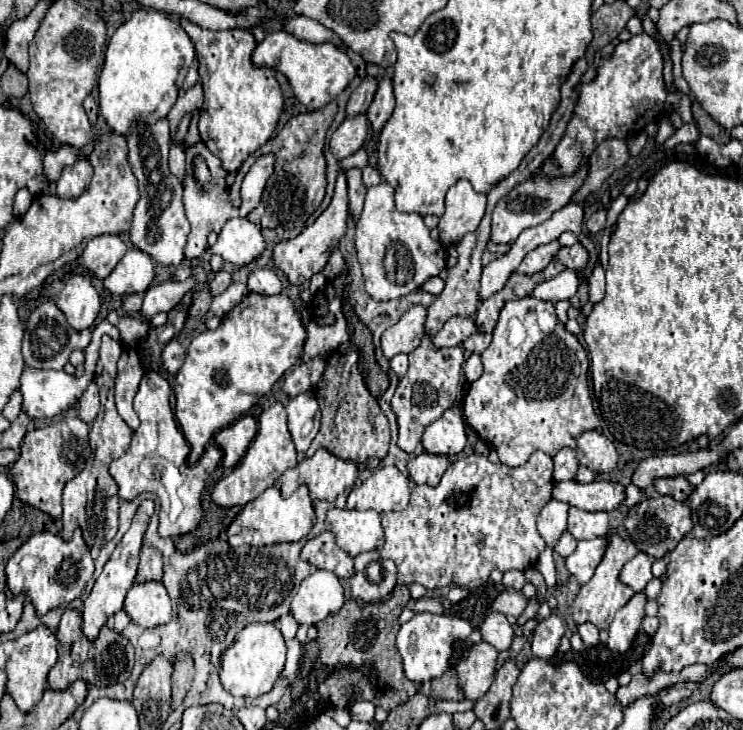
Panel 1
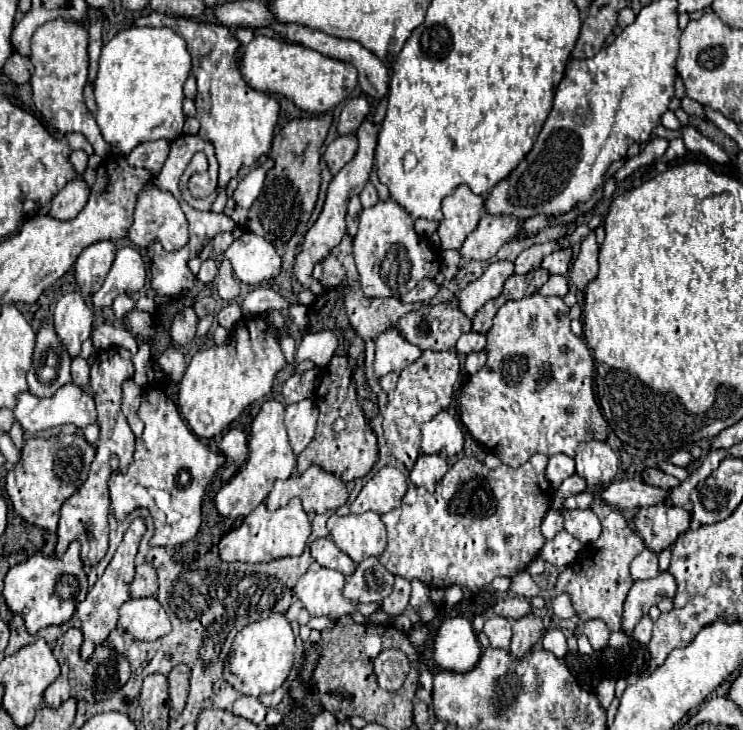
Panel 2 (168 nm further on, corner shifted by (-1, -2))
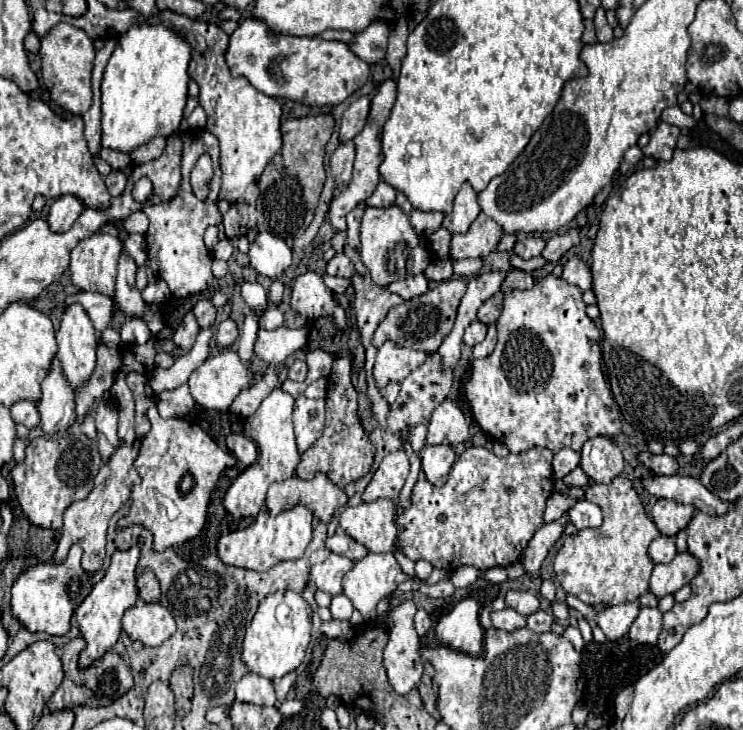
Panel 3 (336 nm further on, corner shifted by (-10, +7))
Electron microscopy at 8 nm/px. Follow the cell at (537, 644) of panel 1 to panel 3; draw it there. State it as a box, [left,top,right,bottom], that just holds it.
[563,626,583,652]

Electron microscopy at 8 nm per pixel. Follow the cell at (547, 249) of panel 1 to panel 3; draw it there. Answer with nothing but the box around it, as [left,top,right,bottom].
[515,236,545,260]

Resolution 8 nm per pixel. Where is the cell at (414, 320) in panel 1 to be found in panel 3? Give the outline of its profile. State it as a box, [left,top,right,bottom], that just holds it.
[373,340,427,388]

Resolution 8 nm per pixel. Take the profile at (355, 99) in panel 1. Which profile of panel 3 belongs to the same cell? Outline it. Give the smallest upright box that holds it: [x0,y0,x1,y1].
[339,96,371,142]

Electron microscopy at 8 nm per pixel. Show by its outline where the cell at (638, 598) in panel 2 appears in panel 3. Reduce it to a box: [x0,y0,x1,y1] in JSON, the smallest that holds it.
[649,552,699,598]

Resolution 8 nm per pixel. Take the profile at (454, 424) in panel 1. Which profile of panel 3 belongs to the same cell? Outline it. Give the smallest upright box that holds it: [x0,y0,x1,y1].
[427,400,469,446]

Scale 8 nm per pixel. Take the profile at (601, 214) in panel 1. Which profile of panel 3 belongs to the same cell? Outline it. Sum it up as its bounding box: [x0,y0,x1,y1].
[543,228,579,262]

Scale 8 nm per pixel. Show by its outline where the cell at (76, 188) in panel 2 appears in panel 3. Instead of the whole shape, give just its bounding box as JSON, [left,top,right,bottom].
[47,194,83,232]

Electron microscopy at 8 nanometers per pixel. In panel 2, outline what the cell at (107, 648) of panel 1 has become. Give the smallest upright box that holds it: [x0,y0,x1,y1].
[44,627,130,709]

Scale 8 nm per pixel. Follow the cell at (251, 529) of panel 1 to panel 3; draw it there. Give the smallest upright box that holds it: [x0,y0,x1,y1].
[217,504,313,570]

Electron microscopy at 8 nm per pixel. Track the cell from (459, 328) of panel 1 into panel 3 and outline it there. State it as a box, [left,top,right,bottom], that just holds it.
[373,278,467,352]

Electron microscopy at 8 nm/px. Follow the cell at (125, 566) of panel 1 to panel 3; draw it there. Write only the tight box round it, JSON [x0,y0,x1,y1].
[75,542,141,668]

